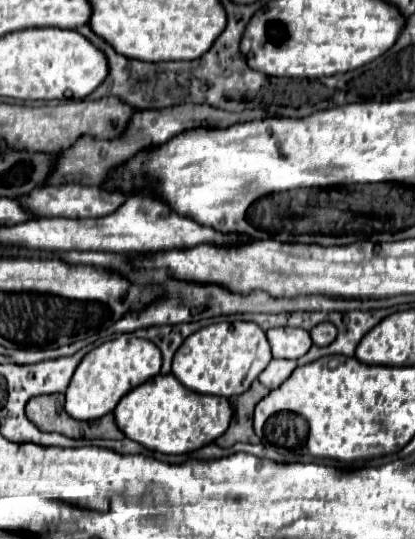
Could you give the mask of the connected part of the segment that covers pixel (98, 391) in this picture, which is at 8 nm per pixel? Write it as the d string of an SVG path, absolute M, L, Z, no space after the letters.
M121 336L115 340L109 340L97 348L93 348L85 358L79 362L71 384L65 392L67 402L65 410L77 420L95 420L103 414L109 414L115 410L119 400L137 388L139 384L147 382L149 378L157 376L161 370L161 352L151 340L135 338L135 336Z

